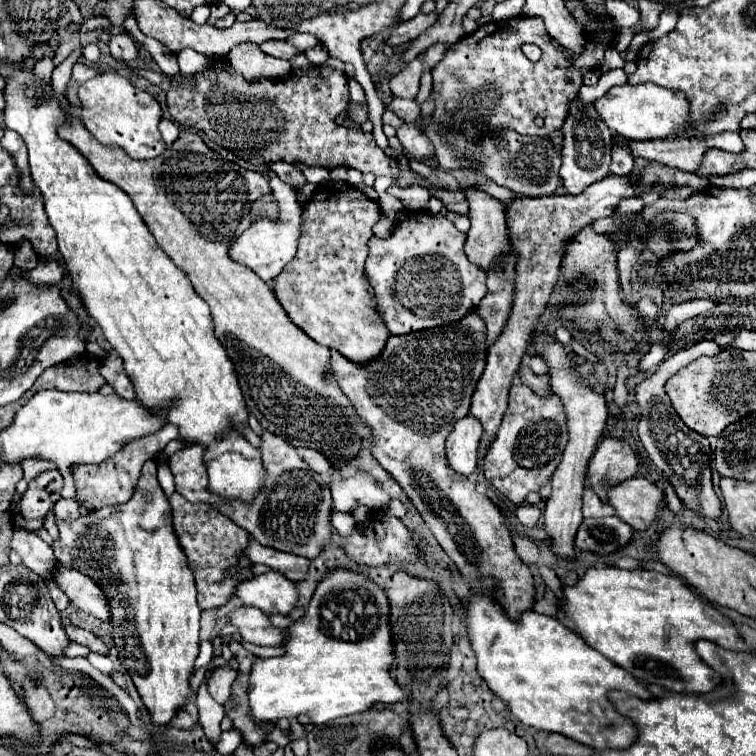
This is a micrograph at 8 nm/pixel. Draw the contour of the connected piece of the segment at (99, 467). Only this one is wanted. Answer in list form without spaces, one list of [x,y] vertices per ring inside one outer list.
[[[167,423],[159,433],[153,433],[149,437],[141,437],[141,439],[125,445],[121,451],[117,451],[113,457],[109,457],[103,463],[71,467],[73,479],[77,483],[77,501],[87,509],[99,509],[99,507],[105,507],[105,505],[117,505],[117,503],[129,501],[129,497],[133,495],[135,483],[141,475],[143,463],[149,461],[149,459],[155,459],[165,449],[165,445],[171,439],[177,439],[177,437],[179,437],[177,427]]]

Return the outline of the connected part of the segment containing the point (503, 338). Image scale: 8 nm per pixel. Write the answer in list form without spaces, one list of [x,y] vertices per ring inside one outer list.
[[[609,173],[609,177],[595,181],[581,195],[515,197],[509,205],[505,205],[509,241],[513,245],[513,251],[517,253],[515,295],[513,295],[513,309],[511,309],[509,321],[507,321],[503,333],[499,335],[499,339],[495,341],[495,345],[489,347],[485,371],[481,375],[481,381],[477,383],[473,397],[471,397],[469,415],[479,419],[483,425],[483,437],[481,437],[481,445],[479,445],[479,451],[481,451],[479,465],[483,465],[483,453],[489,449],[489,445],[501,425],[501,419],[505,415],[511,379],[517,373],[521,357],[527,351],[535,323],[543,315],[549,295],[559,279],[559,273],[561,273],[559,267],[561,267],[565,241],[569,241],[581,227],[585,227],[593,219],[611,217],[621,199],[637,195],[637,185],[639,185],[637,179],[617,177],[617,175]]]

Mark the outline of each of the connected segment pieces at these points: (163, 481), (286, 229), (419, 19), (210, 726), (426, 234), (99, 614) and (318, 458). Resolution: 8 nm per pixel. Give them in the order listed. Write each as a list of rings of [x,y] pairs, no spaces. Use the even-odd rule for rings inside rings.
[[[161,461],[161,463],[159,463],[157,479],[159,479],[159,485],[161,485],[163,493],[165,493],[167,497],[171,497],[171,495],[173,495],[173,491],[175,491],[175,485],[173,485],[173,475],[171,475],[171,471],[169,471],[169,465],[167,465],[165,461]]]
[[[271,177],[271,197],[277,203],[277,219],[269,219],[267,215],[257,215],[257,219],[251,223],[251,227],[235,239],[233,247],[229,249],[231,257],[249,269],[253,269],[263,281],[275,279],[283,267],[295,257],[297,253],[297,241],[301,237],[301,205],[295,201],[295,191],[291,185],[283,183],[279,177]]]
[[[419,13],[419,15],[413,17],[411,21],[403,21],[403,23],[395,25],[395,27],[391,29],[391,35],[389,35],[389,39],[387,39],[387,45],[395,47],[395,45],[405,45],[405,43],[409,43],[409,41],[417,39],[423,31],[427,31],[435,21],[437,21],[437,15],[435,15],[435,13],[429,13],[429,15]]]
[[[203,679],[203,683],[197,689],[195,695],[195,703],[199,709],[199,725],[205,731],[205,737],[215,745],[221,737],[221,719],[225,717],[225,709],[221,705],[217,705],[217,701],[213,701],[213,697],[209,697],[207,691],[207,679]]]
[[[405,211],[405,221],[395,225],[389,237],[369,239],[369,257],[365,261],[365,273],[373,287],[379,313],[383,315],[393,335],[407,335],[413,331],[457,323],[461,321],[461,317],[465,317],[465,313],[473,311],[479,305],[479,301],[487,293],[487,275],[477,265],[469,263],[463,245],[465,233],[457,231],[457,227],[443,213],[433,215],[429,211]]]
[[[61,567],[53,573],[53,579],[57,583],[57,587],[67,593],[69,601],[73,605],[77,605],[81,611],[109,623],[109,599],[105,597],[105,591],[87,575],[75,571],[75,569],[67,569]]]
[[[311,449],[303,451],[303,461],[305,461],[315,473],[327,473],[327,471],[331,469],[329,461],[327,461],[323,455],[319,455],[317,451],[311,451]]]

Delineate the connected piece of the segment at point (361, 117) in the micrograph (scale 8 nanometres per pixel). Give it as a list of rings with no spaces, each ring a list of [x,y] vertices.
[[[349,103],[349,119],[353,121],[353,123],[357,123],[357,125],[361,125],[361,123],[365,123],[367,121],[367,107],[361,107],[361,105],[357,105],[357,103]]]

